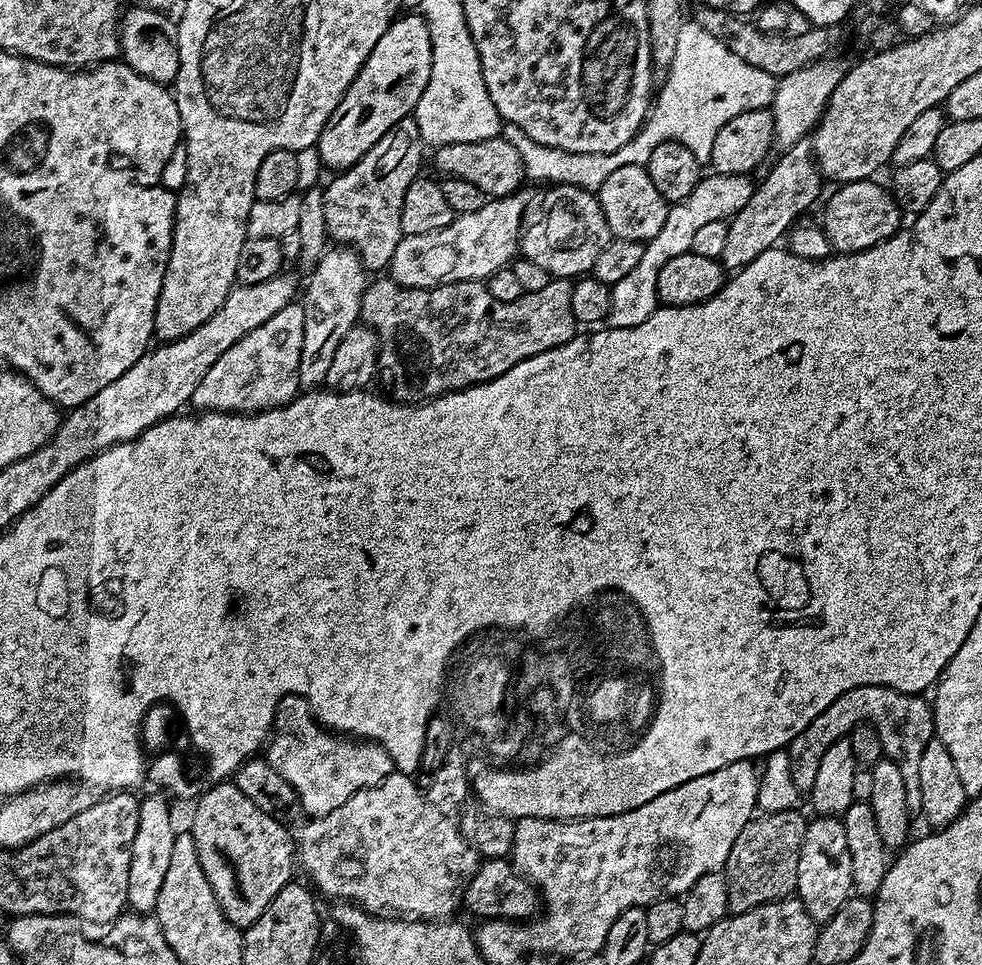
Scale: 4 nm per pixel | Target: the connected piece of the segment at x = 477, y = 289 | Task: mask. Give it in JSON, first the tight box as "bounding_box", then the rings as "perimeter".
{"bounding_box":[359,278,578,404],"perimeter":[[[391,278],[374,280],[367,285],[361,298],[359,319],[376,331],[380,343],[376,363],[378,384],[385,388],[381,389],[391,399],[401,404],[418,404],[475,384],[487,384],[518,366],[518,362],[570,342],[578,332],[574,310],[570,310],[573,281],[568,278],[552,278],[542,290],[525,292],[514,298],[514,302],[498,302],[498,298],[490,298],[487,283],[478,280],[426,288],[404,288]]]}

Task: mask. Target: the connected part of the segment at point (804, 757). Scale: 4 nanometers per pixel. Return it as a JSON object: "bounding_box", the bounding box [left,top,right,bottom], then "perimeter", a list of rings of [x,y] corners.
{"bounding_box":[786,684,936,813],"perimeter":[[[871,684],[850,690],[842,694],[798,738],[794,738],[786,751],[790,758],[790,774],[794,776],[794,786],[798,786],[801,794],[811,793],[814,786],[814,774],[818,774],[818,762],[834,742],[845,739],[854,726],[870,724],[878,730],[878,738],[882,738],[882,750],[885,757],[902,770],[902,778],[906,778],[906,806],[909,813],[920,812],[922,806],[922,790],[918,787],[918,766],[922,762],[922,750],[926,750],[926,742],[934,739],[936,724],[932,720],[932,704],[924,701],[923,695],[914,692],[899,692],[886,684]]]}

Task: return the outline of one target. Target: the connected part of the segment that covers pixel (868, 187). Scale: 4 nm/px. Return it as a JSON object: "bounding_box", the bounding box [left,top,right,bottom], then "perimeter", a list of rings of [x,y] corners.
{"bounding_box":[822,179,902,253],"perimeter":[[[875,179],[855,180],[849,184],[839,185],[836,193],[824,204],[824,222],[822,229],[828,245],[837,253],[861,252],[870,246],[878,246],[886,238],[890,238],[902,227],[902,213],[896,205],[891,191]]]}

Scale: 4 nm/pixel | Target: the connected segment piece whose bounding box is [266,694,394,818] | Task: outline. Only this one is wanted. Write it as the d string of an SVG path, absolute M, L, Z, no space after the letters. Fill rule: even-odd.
M295 694L282 697L276 708L270 739L266 744L266 759L294 788L299 807L304 812L308 811L307 815L312 818L338 810L346 798L358 790L382 782L382 778L394 770L390 754L386 754L381 744L337 734L325 728L313 716L308 701Z

